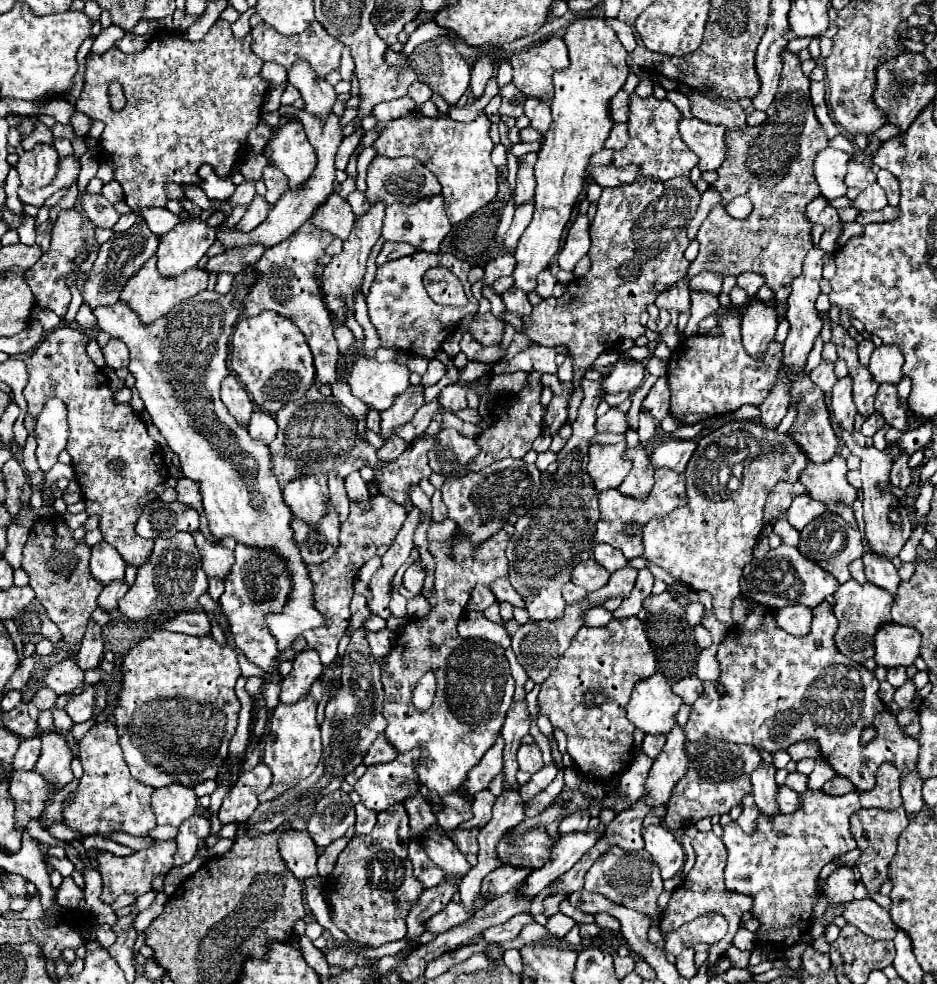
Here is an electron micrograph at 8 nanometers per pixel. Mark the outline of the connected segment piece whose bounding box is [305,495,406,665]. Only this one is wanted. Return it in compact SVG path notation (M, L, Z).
M376 495L372 499L372 511L360 511L354 503L350 505L348 519L340 525L340 545L336 553L326 559L322 565L308 565L308 577L312 581L312 595L314 595L314 607L324 615L326 625L306 631L305 638L308 646L320 655L322 665L332 665L332 661L338 655L338 643L342 635L346 633L346 627L350 623L350 601L352 601L352 583L360 567L370 561L376 555L384 555L388 547L392 545L392 539L398 535L402 523L406 519L406 511L402 505L392 503L384 499L384 495Z

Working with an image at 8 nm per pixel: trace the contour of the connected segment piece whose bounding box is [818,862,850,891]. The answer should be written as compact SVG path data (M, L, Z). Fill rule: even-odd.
M830 862L822 868L822 871L820 872L819 879L818 879L818 887L820 887L821 891L825 889L826 879L834 870L837 869L837 866L838 868L840 868L841 866L845 866L845 865L847 867L850 867L848 864L845 864L845 863Z

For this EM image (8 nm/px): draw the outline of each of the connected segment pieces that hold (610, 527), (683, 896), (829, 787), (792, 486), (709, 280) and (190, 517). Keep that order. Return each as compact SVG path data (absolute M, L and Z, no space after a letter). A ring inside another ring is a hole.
M662 467L654 473L654 487L648 495L648 499L634 499L634 497L628 497L628 495L622 495L618 489L610 489L610 491L604 491L598 495L598 503L600 503L600 519L596 523L596 535L594 535L594 541L598 543L608 543L616 549L620 549L626 559L634 559L634 557L642 557L644 553L644 545L642 545L642 531L644 531L644 525L652 519L658 519L658 517L664 517L668 515L670 511L678 509L678 507L684 507L688 497L686 497L686 479L684 475L668 469L668 467Z
M710 831L710 833L698 833L692 841L694 845L694 851L696 851L696 865L692 867L692 871L686 875L682 887L678 887L674 893L672 893L672 899L668 903L668 907L662 911L662 929L664 931L674 931L678 929L680 925L704 915L704 913L710 913L710 911L720 911L726 919L728 919L728 935L720 941L720 943L712 945L710 947L710 965L716 963L718 957L724 955L724 951L732 945L732 937L736 935L738 927L740 927L740 917L744 911L750 911L752 907L752 899L748 899L748 895L736 895L736 893L730 893L726 887L724 887L724 863L726 863L726 847L724 843Z
M834 775L830 781L824 783L822 789L824 789L828 795L844 795L844 793L848 793L848 791L856 791L854 783L852 783L850 779L844 779L842 775Z
M780 481L772 493L768 495L768 501L766 501L766 507L764 507L764 519L770 523L778 517L784 515L784 511L790 507L792 499L796 495L802 495L806 493L806 487L802 483L788 483L788 481Z
M702 271L690 279L690 287L718 295L720 287L722 287L722 275L716 271Z
M148 503L142 515L136 521L136 535L144 539L164 537L170 539L180 531L196 531L198 529L198 515L190 507L182 503Z

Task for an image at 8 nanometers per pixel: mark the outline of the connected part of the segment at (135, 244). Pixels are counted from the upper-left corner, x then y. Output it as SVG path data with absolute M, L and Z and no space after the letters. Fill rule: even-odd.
M136 223L124 233L114 233L102 247L94 261L94 267L90 271L90 279L84 285L82 299L94 309L98 305L116 303L120 295L120 287L124 287L126 279L132 277L152 255L156 255L158 249L158 237L146 227L146 223Z

